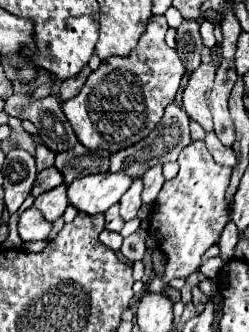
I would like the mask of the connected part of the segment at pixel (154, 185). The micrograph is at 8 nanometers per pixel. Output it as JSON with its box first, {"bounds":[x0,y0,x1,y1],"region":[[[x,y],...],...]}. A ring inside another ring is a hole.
{"bounds":[143,164,165,204],"region":[[[155,164],[153,168],[149,168],[143,176],[145,188],[143,188],[143,202],[145,204],[153,204],[157,200],[157,194],[165,182],[163,174],[161,174],[161,164]]]}

